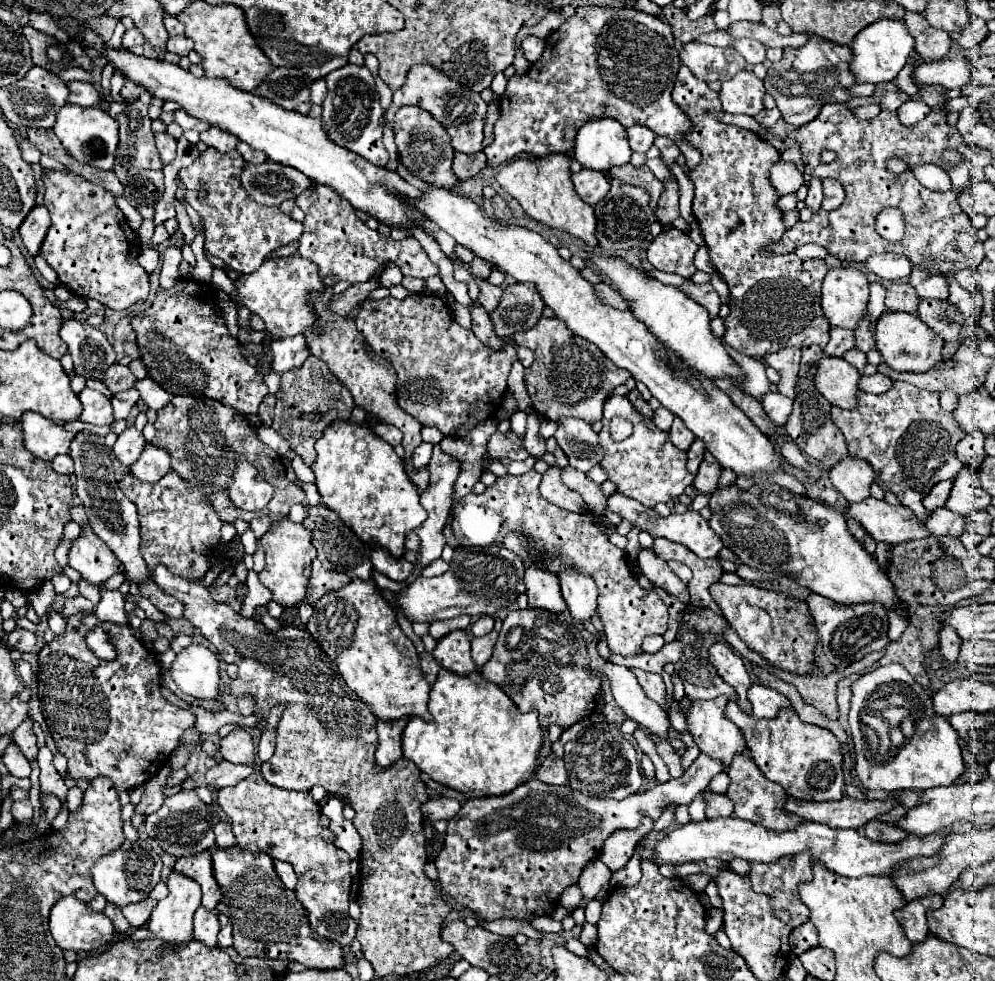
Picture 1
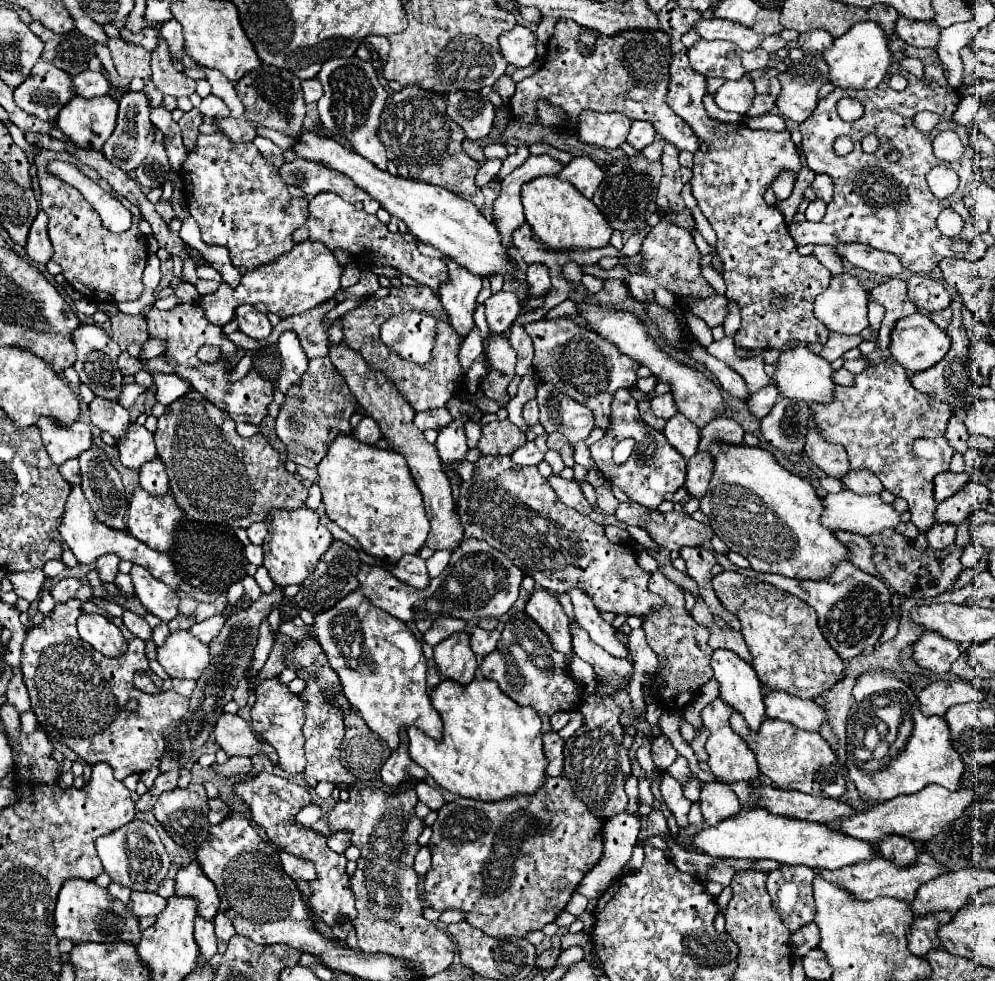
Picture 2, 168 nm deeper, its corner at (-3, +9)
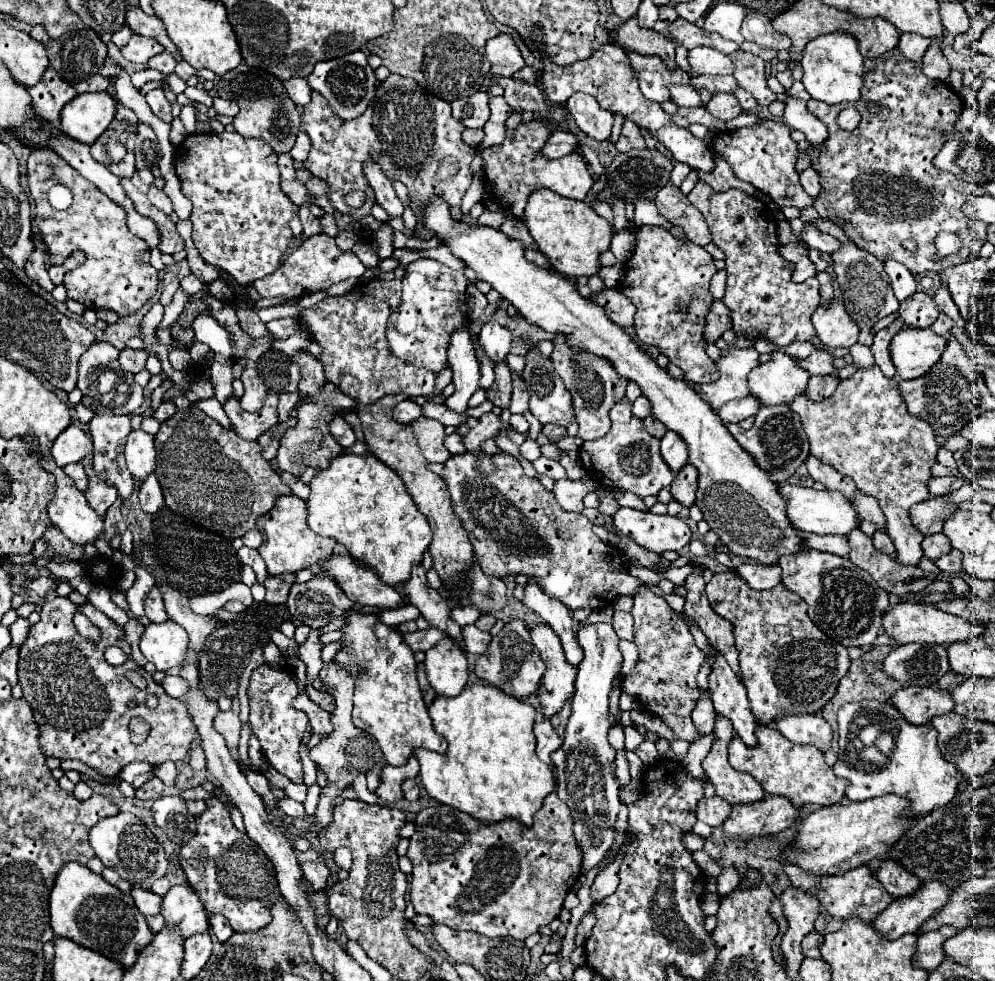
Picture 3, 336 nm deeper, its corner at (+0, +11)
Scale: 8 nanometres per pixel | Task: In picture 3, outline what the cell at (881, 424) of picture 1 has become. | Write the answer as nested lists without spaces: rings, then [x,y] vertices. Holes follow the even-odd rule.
[[[874,365],[858,369],[850,379],[842,379],[834,395],[822,401],[812,401],[808,395],[802,395],[790,403],[790,409],[794,409],[802,417],[802,427],[810,439],[810,453],[832,465],[838,473],[852,477],[862,493],[868,493],[880,501],[880,507],[886,515],[886,531],[896,545],[898,561],[902,561],[904,565],[918,565],[922,557],[920,543],[924,535],[914,527],[910,519],[910,507],[930,499],[926,485],[932,477],[930,469],[936,463],[938,443],[934,427],[922,417],[914,417],[908,413],[898,383],[900,383],[898,377],[890,379],[882,375],[882,371]]]

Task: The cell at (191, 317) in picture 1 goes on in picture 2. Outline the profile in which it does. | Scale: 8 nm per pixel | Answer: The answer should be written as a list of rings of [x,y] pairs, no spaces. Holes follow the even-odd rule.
[[[181,303],[179,307],[169,309],[169,311],[151,309],[147,313],[147,329],[149,329],[149,337],[163,339],[167,343],[165,357],[167,357],[167,363],[175,369],[175,373],[181,379],[189,381],[193,385],[193,389],[199,391],[205,399],[209,399],[211,403],[215,403],[217,407],[227,411],[229,417],[235,423],[243,421],[243,423],[259,425],[263,421],[263,417],[267,415],[267,407],[273,401],[273,393],[275,393],[273,383],[263,379],[257,371],[249,371],[249,375],[245,375],[243,379],[239,379],[235,383],[227,381],[227,377],[229,377],[227,365],[233,359],[237,347],[227,339],[227,335],[221,333],[221,327],[215,327],[215,325],[211,325],[205,319],[205,313],[201,311],[199,305],[185,305],[185,303]],[[203,345],[217,345],[217,347],[221,347],[221,355],[225,355],[227,361],[215,361],[211,365],[201,363],[195,355],[197,355],[199,347],[203,347]]]

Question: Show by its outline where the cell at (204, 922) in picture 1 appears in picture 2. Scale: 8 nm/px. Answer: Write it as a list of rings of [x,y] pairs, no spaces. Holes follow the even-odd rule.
[[[201,917],[195,919],[195,943],[205,961],[209,961],[217,953],[217,937],[211,921],[205,921]]]

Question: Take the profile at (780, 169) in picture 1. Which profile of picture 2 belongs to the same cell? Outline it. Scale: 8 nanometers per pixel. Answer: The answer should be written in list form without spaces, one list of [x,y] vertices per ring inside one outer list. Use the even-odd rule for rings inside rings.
[[[783,171],[783,173],[775,179],[775,183],[771,185],[771,189],[773,189],[777,201],[785,201],[785,199],[791,195],[795,181],[797,181],[797,175],[791,173],[791,171]]]

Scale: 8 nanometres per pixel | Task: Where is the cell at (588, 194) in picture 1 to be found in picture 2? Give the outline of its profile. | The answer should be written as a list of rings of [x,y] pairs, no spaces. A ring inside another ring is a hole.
[[[573,157],[557,173],[557,177],[563,179],[563,181],[569,181],[581,195],[585,195],[587,199],[591,199],[593,193],[595,193],[595,189],[601,185],[603,171],[589,157]]]

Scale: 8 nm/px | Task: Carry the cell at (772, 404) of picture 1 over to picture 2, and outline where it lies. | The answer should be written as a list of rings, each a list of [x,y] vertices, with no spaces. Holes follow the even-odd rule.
[[[767,385],[763,387],[761,391],[753,393],[749,399],[747,399],[747,409],[753,417],[761,419],[769,413],[769,409],[779,401],[779,391],[775,385]]]

